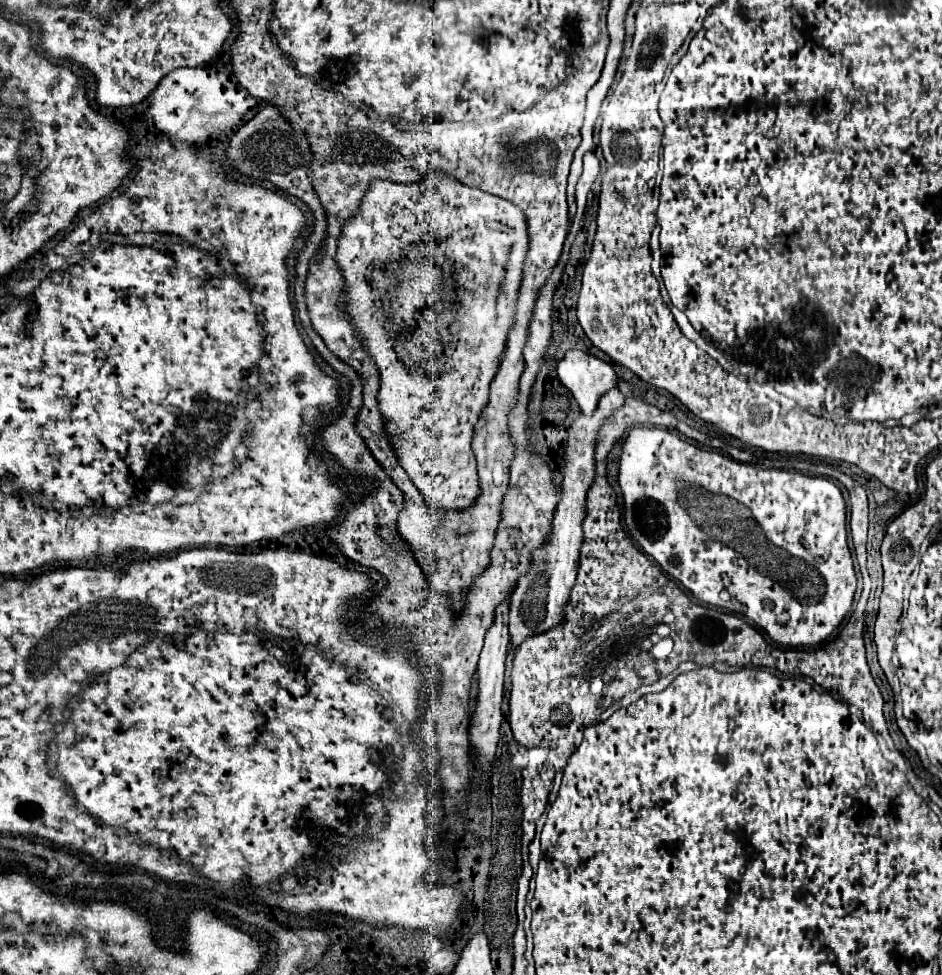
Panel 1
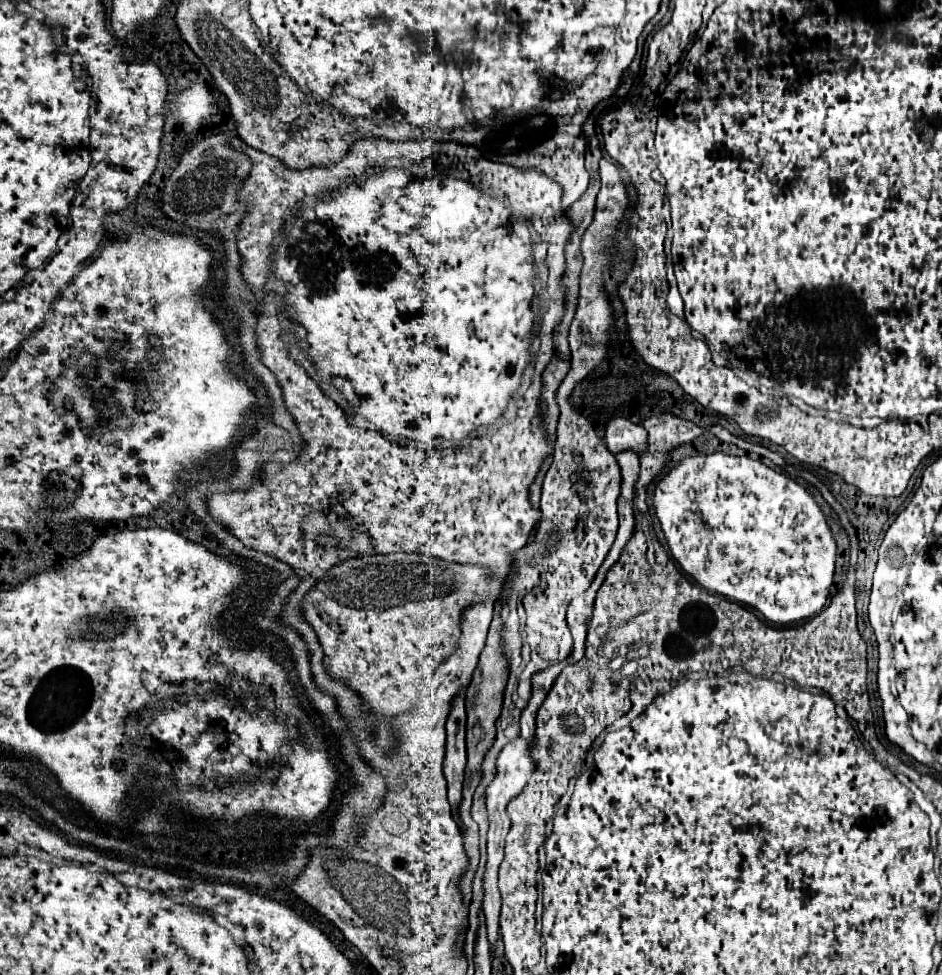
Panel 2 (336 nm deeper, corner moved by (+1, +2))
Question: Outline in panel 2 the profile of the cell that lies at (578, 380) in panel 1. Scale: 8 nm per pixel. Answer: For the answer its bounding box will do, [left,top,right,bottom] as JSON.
[605,416,647,454]

